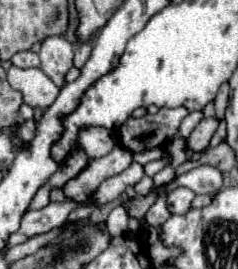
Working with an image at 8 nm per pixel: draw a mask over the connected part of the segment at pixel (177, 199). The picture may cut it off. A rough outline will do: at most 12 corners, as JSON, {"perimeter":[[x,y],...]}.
{"perimeter":[[176,187],[166,195],[172,215],[190,209],[194,191]]}

